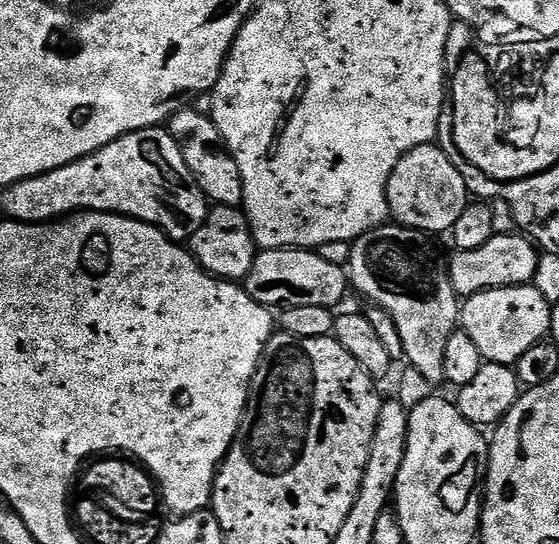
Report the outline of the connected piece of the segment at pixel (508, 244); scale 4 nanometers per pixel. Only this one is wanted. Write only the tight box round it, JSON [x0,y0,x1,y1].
[447,234,538,298]

